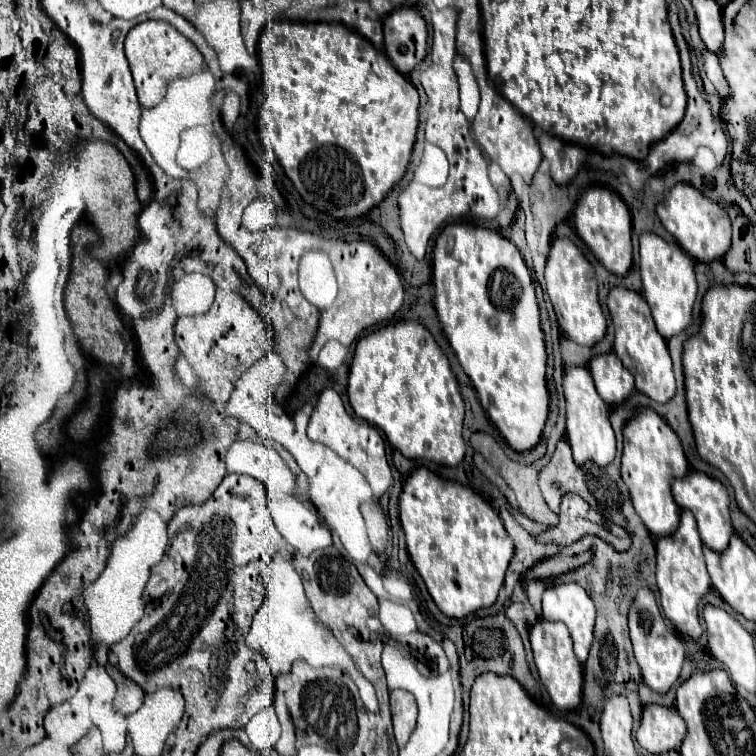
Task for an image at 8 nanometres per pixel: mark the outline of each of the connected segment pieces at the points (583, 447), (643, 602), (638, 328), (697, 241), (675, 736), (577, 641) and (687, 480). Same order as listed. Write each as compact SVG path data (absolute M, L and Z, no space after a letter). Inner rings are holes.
M566 368L562 388L566 398L566 436L574 452L574 460L578 464L584 464L586 460L594 460L600 466L610 464L616 452L616 438L608 420L610 408L600 400L588 368Z
M650 588L638 590L638 594L630 606L630 612L628 612L628 626L630 626L634 656L638 660L638 666L642 668L644 682L656 692L668 692L680 676L680 670L682 670L682 664L686 658L686 648L684 648L682 640L678 638L678 634L664 624L664 618L656 604L654 590L650 590Z
M616 286L610 290L606 304L608 304L612 324L616 330L614 352L634 374L636 388L656 402L668 402L676 392L672 362L670 362L670 354L666 348L666 340L656 332L656 324L652 320L646 300L634 290Z
M676 184L676 186L672 186L668 196L656 206L656 214L658 214L660 222L662 222L662 226L696 260L702 260L702 262L718 260L730 248L732 226L730 226L728 214L724 212L724 208L720 208L716 202L712 202L710 198L700 194L690 184Z
M648 704L642 710L642 722L636 732L638 744L650 754L678 750L686 736L686 724L674 708Z
M568 582L552 586L542 596L542 616L548 620L560 620L568 626L574 652L580 662L588 658L588 650L594 638L594 618L596 608L586 590L580 584Z
M688 472L684 478L672 478L672 494L674 494L674 500L676 500L678 506L688 508L694 514L702 542L708 548L722 552L728 546L730 536L734 534L730 514L728 514L726 486L722 486L722 482L714 480L712 476L708 476L704 472Z

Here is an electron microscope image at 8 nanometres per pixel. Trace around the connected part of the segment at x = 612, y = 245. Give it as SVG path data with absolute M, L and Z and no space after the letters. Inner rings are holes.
M600 186L590 188L574 208L574 226L578 236L586 242L586 246L594 252L606 270L618 276L624 276L628 272L632 264L632 218L628 206L616 192Z

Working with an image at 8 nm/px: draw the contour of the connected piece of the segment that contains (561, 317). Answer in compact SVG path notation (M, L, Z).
M556 238L552 242L548 262L546 262L546 290L554 304L556 320L576 344L594 346L606 334L606 318L598 302L598 286L594 278L594 268L576 248L570 238Z

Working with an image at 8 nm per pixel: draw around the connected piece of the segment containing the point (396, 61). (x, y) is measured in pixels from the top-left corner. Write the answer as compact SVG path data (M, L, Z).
M400 6L384 18L384 50L394 68L410 74L426 56L428 30L416 8Z

